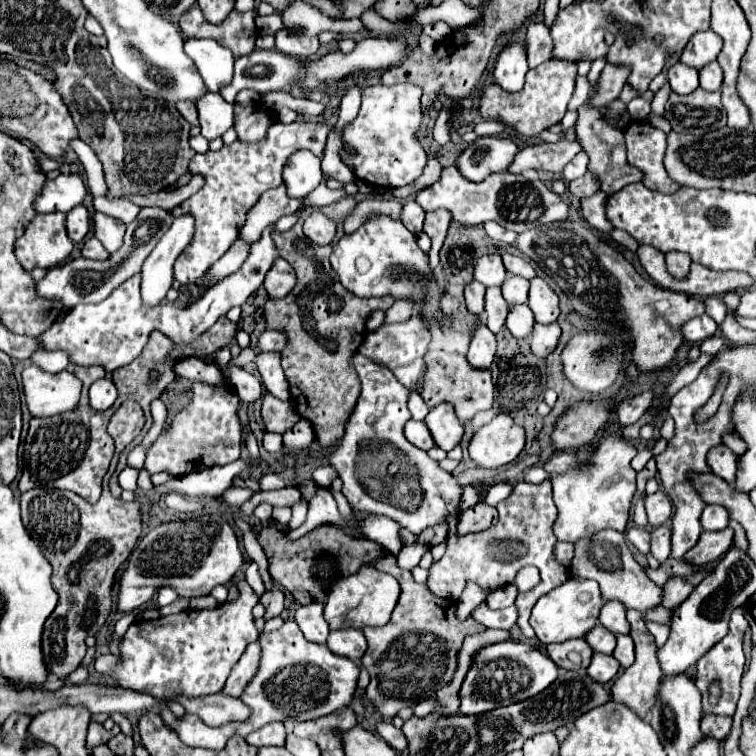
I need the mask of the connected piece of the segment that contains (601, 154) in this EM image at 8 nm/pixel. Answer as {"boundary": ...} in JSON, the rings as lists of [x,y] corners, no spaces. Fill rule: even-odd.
{"boundary":[[[591,85],[591,93],[589,93],[589,99],[579,107],[579,119],[575,123],[575,133],[577,133],[577,139],[581,143],[581,147],[587,151],[589,155],[589,165],[587,169],[599,179],[601,183],[601,191],[605,191],[607,195],[611,193],[617,193],[619,189],[623,189],[625,185],[629,183],[635,183],[635,181],[643,181],[643,171],[641,169],[635,169],[629,161],[627,161],[627,155],[623,153],[623,133],[619,129],[613,129],[605,123],[603,115],[601,115],[601,109],[595,107],[591,103],[591,97],[595,95],[595,89]]]}

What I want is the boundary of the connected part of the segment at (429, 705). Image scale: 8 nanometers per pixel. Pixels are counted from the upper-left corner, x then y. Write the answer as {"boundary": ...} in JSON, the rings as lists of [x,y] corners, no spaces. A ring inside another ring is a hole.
{"boundary":[[[427,697],[423,701],[419,701],[415,707],[412,707],[413,714],[417,717],[425,717],[431,714],[435,709],[437,701],[434,697]]]}

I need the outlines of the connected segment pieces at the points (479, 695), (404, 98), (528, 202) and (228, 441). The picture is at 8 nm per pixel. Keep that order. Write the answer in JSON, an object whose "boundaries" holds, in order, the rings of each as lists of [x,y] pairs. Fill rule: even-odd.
{"boundaries":[[[[503,641],[495,645],[487,645],[473,657],[473,665],[463,681],[459,691],[461,695],[461,715],[487,713],[497,707],[505,707],[511,703],[525,701],[529,697],[539,695],[557,679],[557,665],[539,649],[527,643]]],[[[413,83],[371,85],[363,89],[361,109],[353,123],[343,129],[343,145],[353,145],[357,155],[349,157],[341,151],[343,163],[355,171],[355,177],[371,187],[403,187],[413,183],[425,163],[427,153],[421,147],[417,133],[421,129],[421,87]]],[[[457,165],[445,167],[439,181],[425,187],[415,195],[415,201],[425,211],[435,209],[447,209],[455,223],[459,225],[481,225],[485,221],[497,221],[505,229],[511,229],[515,233],[521,233],[529,229],[531,225],[551,223],[551,221],[565,221],[569,217],[569,207],[565,201],[545,187],[541,179],[525,179],[523,175],[513,173],[501,173],[501,175],[489,175],[481,183],[473,183],[465,179]]],[[[203,381],[191,383],[193,399],[181,409],[167,427],[165,437],[157,441],[145,453],[145,469],[149,473],[169,473],[171,477],[183,477],[197,469],[209,469],[215,465],[227,465],[241,455],[241,421],[237,415],[239,397],[225,381],[223,385],[209,385]]]]}

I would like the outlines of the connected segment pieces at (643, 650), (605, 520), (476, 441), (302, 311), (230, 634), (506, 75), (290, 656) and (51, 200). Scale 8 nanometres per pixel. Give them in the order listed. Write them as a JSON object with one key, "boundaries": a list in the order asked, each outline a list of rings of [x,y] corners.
{"boundaries":[[[[627,611],[627,619],[631,623],[631,637],[635,641],[635,663],[623,671],[623,675],[615,681],[613,685],[613,699],[617,703],[623,703],[627,705],[637,717],[645,719],[647,713],[651,711],[655,699],[657,699],[657,693],[659,693],[659,687],[661,687],[661,681],[663,681],[663,673],[659,669],[659,661],[655,661],[655,653],[657,653],[657,645],[655,645],[655,639],[653,635],[647,631],[645,627],[645,621],[643,621],[643,615],[639,611]]],[[[611,421],[595,449],[589,455],[589,461],[583,467],[569,469],[567,473],[561,475],[549,475],[541,465],[535,465],[523,473],[523,481],[527,483],[539,483],[545,477],[551,479],[553,483],[553,499],[557,507],[557,519],[553,523],[553,533],[559,541],[577,541],[579,537],[589,537],[595,535],[599,529],[619,529],[625,531],[629,527],[629,511],[631,511],[631,501],[637,491],[635,487],[635,477],[637,471],[631,467],[631,459],[637,455],[637,445],[623,437],[625,425]]],[[[499,413],[469,443],[471,459],[485,469],[499,469],[517,459],[525,445],[525,429],[511,415]]],[[[353,197],[341,199],[327,207],[305,207],[293,229],[285,233],[273,233],[273,243],[279,257],[287,259],[297,273],[297,285],[287,297],[267,299],[263,307],[267,329],[287,333],[287,345],[281,351],[281,367],[291,385],[291,403],[297,407],[301,417],[313,423],[316,440],[323,449],[331,449],[331,445],[343,437],[343,425],[359,397],[359,379],[355,377],[349,361],[363,343],[365,321],[371,311],[393,305],[391,297],[361,299],[353,293],[347,293],[347,289],[339,285],[339,279],[329,265],[331,245],[321,247],[309,241],[301,231],[303,221],[313,211],[321,211],[329,219],[339,221],[337,229],[341,229],[341,223],[345,215],[351,213],[351,207]]],[[[245,579],[237,581],[237,591],[237,599],[215,609],[185,609],[155,621],[135,621],[119,645],[121,657],[111,653],[99,655],[95,669],[109,673],[119,687],[151,693],[153,697],[199,697],[219,693],[245,647],[259,637],[251,615],[259,597]]],[[[517,37],[515,41],[511,41],[499,51],[492,76],[503,89],[517,91],[517,89],[523,89],[527,71],[529,71],[529,65],[527,65],[525,41]]],[[[287,619],[283,627],[277,631],[263,633],[259,637],[259,645],[261,645],[259,669],[239,697],[251,709],[247,721],[233,721],[221,727],[209,727],[197,717],[185,715],[183,719],[175,719],[175,715],[169,709],[161,709],[163,721],[167,721],[167,725],[171,725],[175,733],[179,733],[183,743],[191,747],[221,751],[231,737],[235,735],[247,737],[249,733],[257,731],[265,723],[285,721],[287,717],[295,721],[309,721],[309,719],[331,715],[351,703],[357,689],[357,677],[359,677],[357,663],[347,657],[339,657],[331,653],[327,645],[317,645],[307,641],[293,619]]],[[[79,173],[59,175],[57,179],[45,183],[43,191],[35,199],[35,211],[37,213],[53,213],[53,211],[67,213],[73,207],[81,205],[85,195],[87,195],[87,187]]]]}

